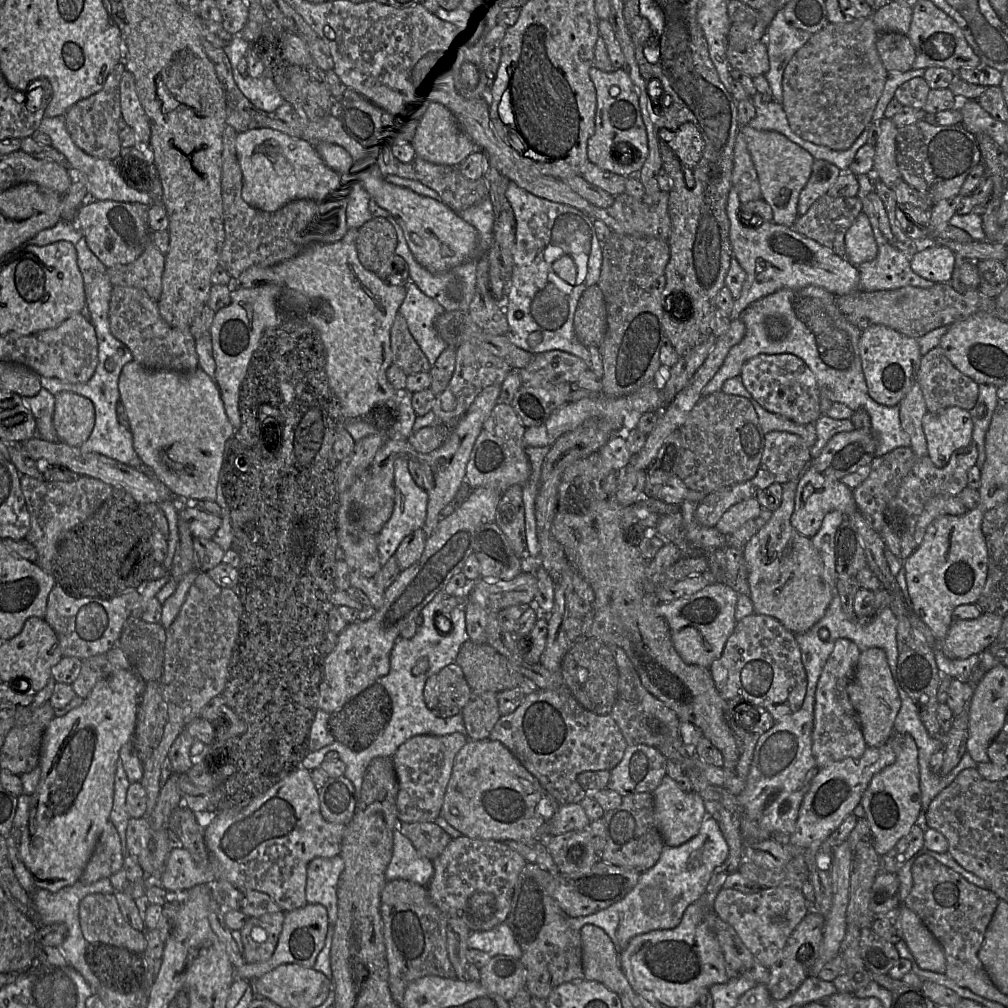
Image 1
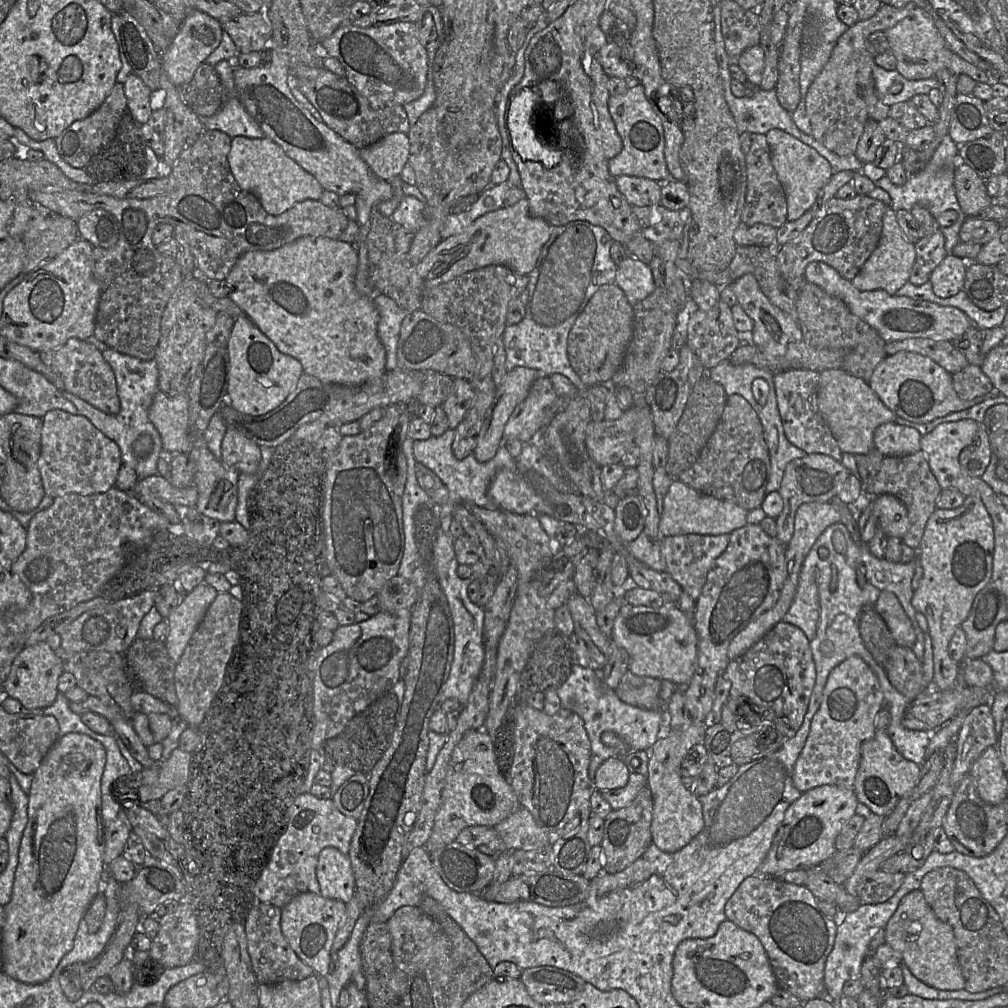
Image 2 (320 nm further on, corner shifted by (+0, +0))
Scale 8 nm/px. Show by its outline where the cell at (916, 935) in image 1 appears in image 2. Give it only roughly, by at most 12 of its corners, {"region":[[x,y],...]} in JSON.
{"region":[[920,890],[905,895],[885,943],[920,981],[962,990],[951,926]]}

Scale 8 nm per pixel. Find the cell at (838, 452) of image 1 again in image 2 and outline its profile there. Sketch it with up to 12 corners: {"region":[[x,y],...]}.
{"region":[[807,454],[785,468],[776,538],[787,545],[797,509],[830,502],[849,477],[843,464]]}

